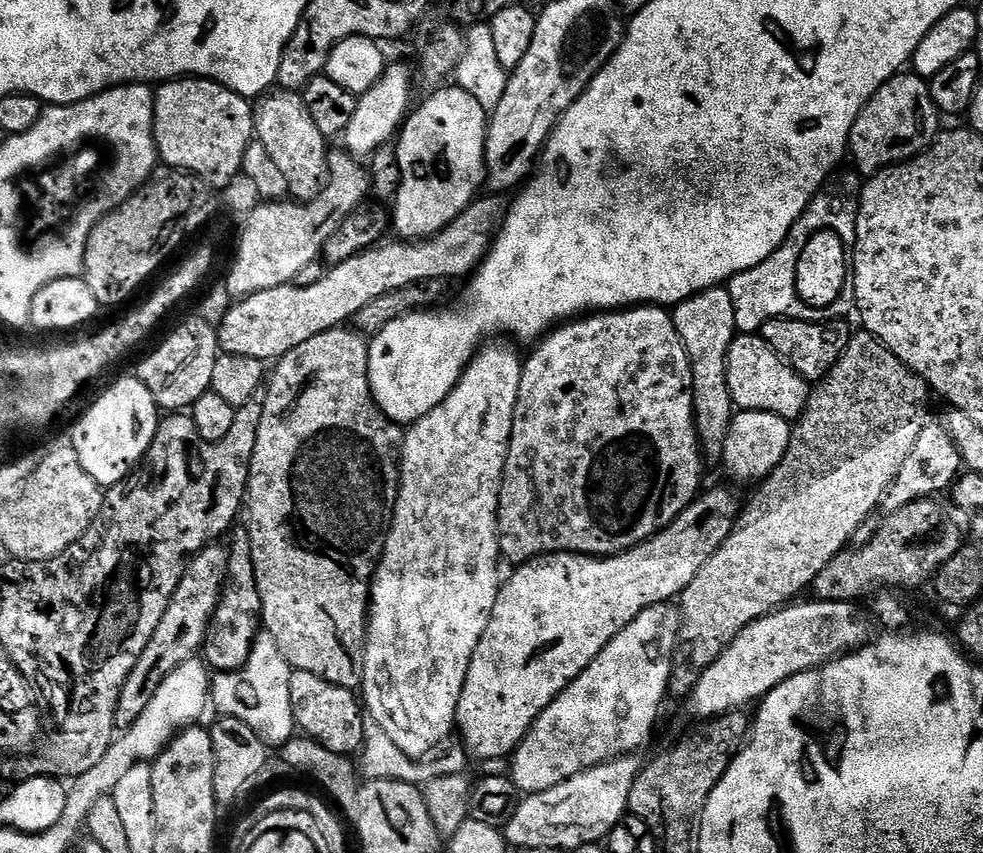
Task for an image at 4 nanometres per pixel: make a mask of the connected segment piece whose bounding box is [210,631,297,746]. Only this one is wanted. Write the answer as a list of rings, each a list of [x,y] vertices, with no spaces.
[[[261,631],[246,666],[236,672],[217,672],[211,677],[211,703],[217,708],[217,713],[246,722],[246,726],[250,726],[250,730],[254,730],[254,734],[258,734],[266,746],[281,746],[291,740],[297,731],[296,719],[290,706],[292,673],[293,669],[288,667],[286,658],[282,658],[272,635]]]

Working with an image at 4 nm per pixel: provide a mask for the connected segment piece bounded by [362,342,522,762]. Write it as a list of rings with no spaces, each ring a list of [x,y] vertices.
[[[488,342],[481,347],[477,352],[476,357],[466,366],[466,370],[460,373],[460,381],[454,386],[454,390],[450,390],[450,394],[442,403],[434,410],[430,410],[430,414],[426,414],[422,419],[417,420],[411,425],[404,434],[404,446],[400,451],[400,489],[398,490],[398,498],[396,499],[396,509],[392,515],[392,525],[388,531],[388,538],[384,553],[380,555],[380,563],[376,566],[376,572],[372,575],[372,590],[368,601],[368,633],[366,634],[366,642],[364,643],[364,683],[362,685],[362,704],[366,709],[367,715],[374,722],[378,722],[378,726],[382,726],[382,730],[386,730],[386,734],[390,734],[390,742],[394,742],[394,746],[398,750],[402,750],[402,754],[406,754],[414,761],[420,762],[428,756],[448,735],[453,735],[456,728],[456,711],[458,710],[458,702],[462,694],[462,686],[466,682],[466,674],[470,670],[470,662],[474,658],[474,650],[478,650],[478,642],[480,635],[486,630],[486,626],[492,617],[494,610],[494,602],[500,593],[500,585],[502,583],[502,575],[496,567],[502,564],[500,555],[500,487],[502,486],[502,478],[504,477],[504,467],[506,466],[506,454],[508,453],[508,443],[510,442],[510,434],[514,426],[514,410],[518,402],[518,386],[522,382],[522,356],[519,356],[512,348],[507,348],[504,344],[496,344],[500,342]]]

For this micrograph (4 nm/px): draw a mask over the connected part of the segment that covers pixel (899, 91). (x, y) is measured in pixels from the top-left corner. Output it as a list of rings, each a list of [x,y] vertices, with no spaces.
[[[897,74],[872,95],[870,102],[866,102],[852,127],[852,137],[848,140],[850,156],[856,159],[855,167],[861,173],[875,174],[882,168],[913,160],[936,143],[942,131],[942,113],[936,109],[928,86],[929,81],[925,77]]]

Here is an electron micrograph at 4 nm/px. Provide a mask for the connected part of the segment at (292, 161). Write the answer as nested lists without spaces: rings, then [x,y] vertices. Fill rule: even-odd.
[[[282,87],[269,90],[259,97],[254,104],[254,115],[256,117],[255,139],[270,153],[270,158],[274,158],[274,166],[284,180],[284,188],[289,192],[291,199],[296,202],[307,202],[315,198],[329,177],[328,174],[328,154],[330,151],[329,141],[318,130],[310,110],[306,110],[306,102],[300,92],[291,92]]]

